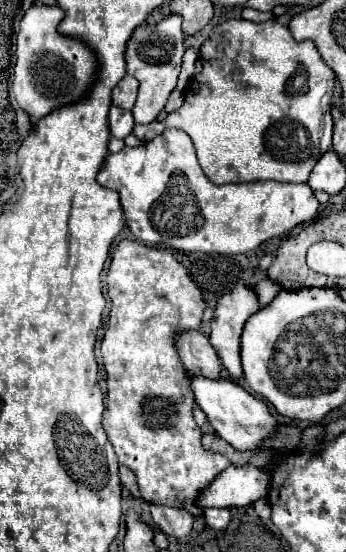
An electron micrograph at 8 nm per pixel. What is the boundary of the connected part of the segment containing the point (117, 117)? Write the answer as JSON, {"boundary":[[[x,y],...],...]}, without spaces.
{"boundary":[[[118,106],[110,108],[108,120],[110,120],[110,132],[116,138],[126,138],[132,132],[132,128],[134,128],[134,116],[132,116],[132,112],[130,110],[122,110]]]}

